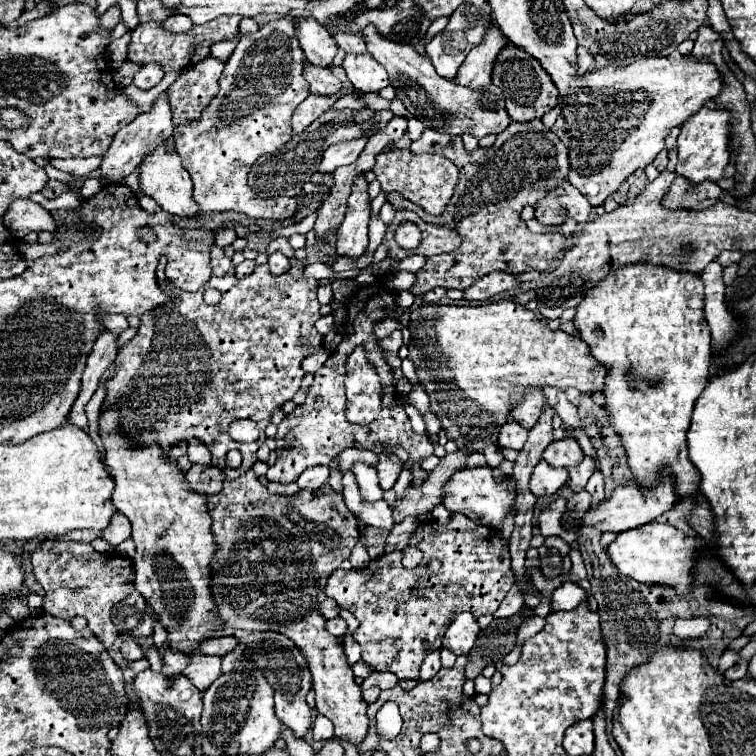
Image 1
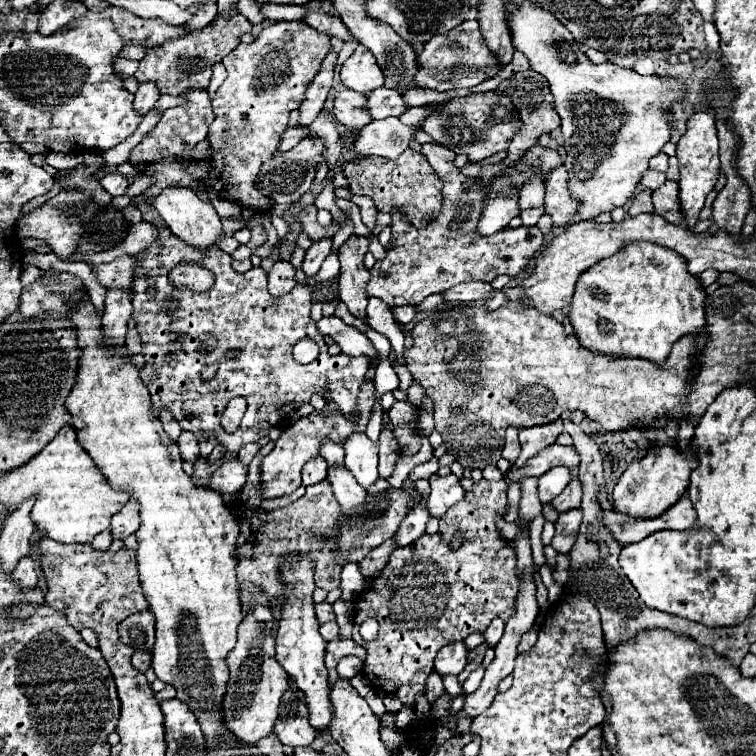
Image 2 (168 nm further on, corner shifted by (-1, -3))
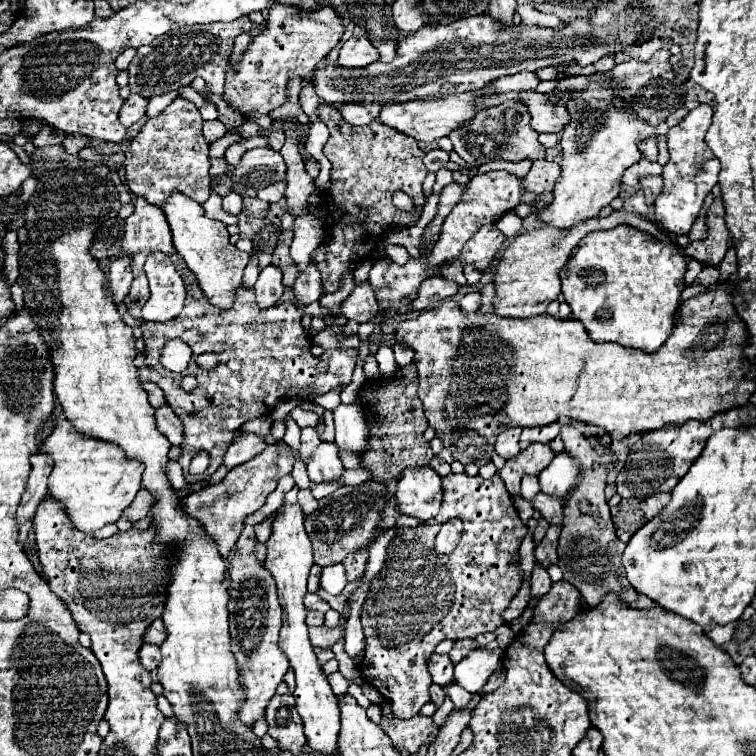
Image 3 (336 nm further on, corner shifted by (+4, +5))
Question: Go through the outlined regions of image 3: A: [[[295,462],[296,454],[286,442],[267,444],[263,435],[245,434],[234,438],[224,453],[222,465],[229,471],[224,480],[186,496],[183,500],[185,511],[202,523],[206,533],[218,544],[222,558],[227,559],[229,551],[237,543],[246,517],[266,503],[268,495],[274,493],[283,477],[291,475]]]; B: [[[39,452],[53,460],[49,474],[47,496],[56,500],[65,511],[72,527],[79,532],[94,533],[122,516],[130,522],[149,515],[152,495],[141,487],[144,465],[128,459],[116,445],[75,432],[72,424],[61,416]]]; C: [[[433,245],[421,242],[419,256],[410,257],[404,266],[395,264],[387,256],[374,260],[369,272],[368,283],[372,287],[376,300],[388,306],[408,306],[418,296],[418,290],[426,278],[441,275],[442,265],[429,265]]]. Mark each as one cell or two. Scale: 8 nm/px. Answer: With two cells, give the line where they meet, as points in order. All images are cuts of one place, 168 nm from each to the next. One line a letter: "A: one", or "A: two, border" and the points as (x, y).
A: two, border (267, 444), (257, 455), (236, 465), (229, 471)
B: two, border (141, 487), (120, 513), (121, 515)
C: one

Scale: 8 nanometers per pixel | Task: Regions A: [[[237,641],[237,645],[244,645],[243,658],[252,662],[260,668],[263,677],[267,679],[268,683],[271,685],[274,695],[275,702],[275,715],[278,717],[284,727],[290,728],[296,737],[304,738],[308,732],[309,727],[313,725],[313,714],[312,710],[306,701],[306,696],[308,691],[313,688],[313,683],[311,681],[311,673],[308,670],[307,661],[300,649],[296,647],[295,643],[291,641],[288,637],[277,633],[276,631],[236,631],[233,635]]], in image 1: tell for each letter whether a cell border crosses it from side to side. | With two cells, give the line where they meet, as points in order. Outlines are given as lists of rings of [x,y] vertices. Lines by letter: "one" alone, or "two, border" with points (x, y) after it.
A: one

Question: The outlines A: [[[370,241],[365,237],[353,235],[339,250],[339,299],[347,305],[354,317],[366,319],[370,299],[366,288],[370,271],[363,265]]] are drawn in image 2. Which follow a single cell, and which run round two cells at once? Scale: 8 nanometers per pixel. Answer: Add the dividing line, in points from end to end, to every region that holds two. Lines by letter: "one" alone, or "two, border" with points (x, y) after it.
A: one

